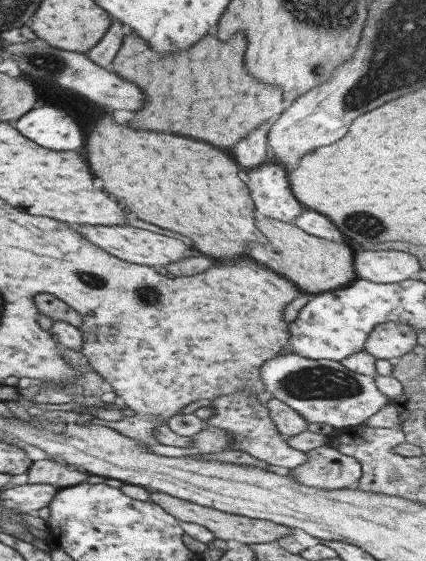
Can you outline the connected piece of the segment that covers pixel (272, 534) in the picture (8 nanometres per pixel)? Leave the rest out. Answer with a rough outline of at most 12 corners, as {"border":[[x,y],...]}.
{"border":[[151,492],[171,516],[243,544],[276,542],[292,528]]}

